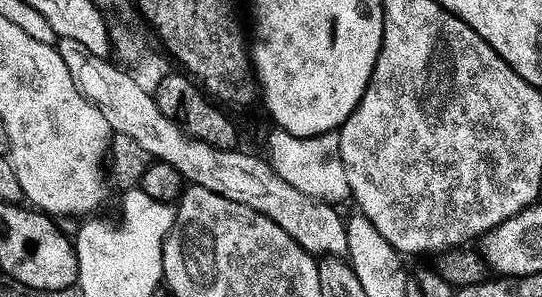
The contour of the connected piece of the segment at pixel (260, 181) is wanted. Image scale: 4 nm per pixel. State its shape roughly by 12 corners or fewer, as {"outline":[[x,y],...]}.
{"outline":[[77,39],[57,48],[112,134],[184,182],[265,215],[308,253],[346,254],[334,204],[262,156],[188,137],[148,86]]}

